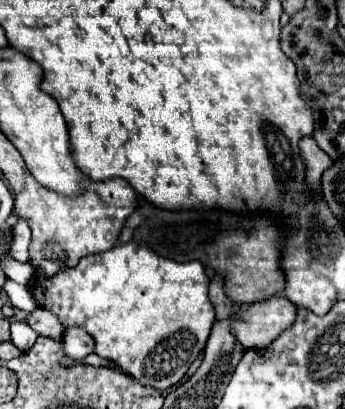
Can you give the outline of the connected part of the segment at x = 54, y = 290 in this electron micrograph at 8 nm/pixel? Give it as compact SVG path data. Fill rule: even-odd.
M135 241L113 247L105 253L83 257L77 267L61 269L53 277L47 277L41 273L41 269L37 269L27 287L37 305L57 315L61 325L83 327L95 339L95 355L113 361L137 383L153 387L157 391L167 391L183 381L189 365L205 349L211 327L215 323L215 309L207 293L209 279L205 267L199 265L199 261L175 263L167 261L165 257L155 257L151 249L139 249ZM161 341L165 341L165 349L155 349Z

